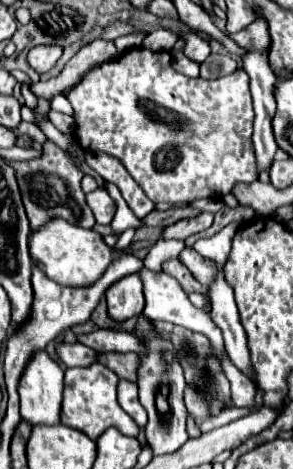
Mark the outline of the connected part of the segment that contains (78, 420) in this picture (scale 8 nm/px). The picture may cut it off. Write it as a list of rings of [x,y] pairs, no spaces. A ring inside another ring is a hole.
[[[93,363],[89,367],[73,367],[65,371],[65,389],[63,389],[63,407],[61,407],[61,423],[73,427],[93,441],[101,437],[101,433],[109,427],[117,427],[121,433],[129,437],[139,435],[139,425],[131,421],[131,417],[121,409],[117,401],[117,383],[119,377],[101,363]]]

